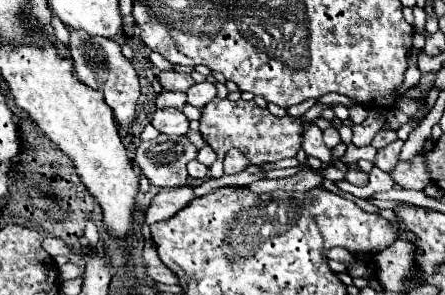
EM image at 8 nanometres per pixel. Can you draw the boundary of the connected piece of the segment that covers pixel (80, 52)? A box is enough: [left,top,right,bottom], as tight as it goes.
[71,31,139,133]

